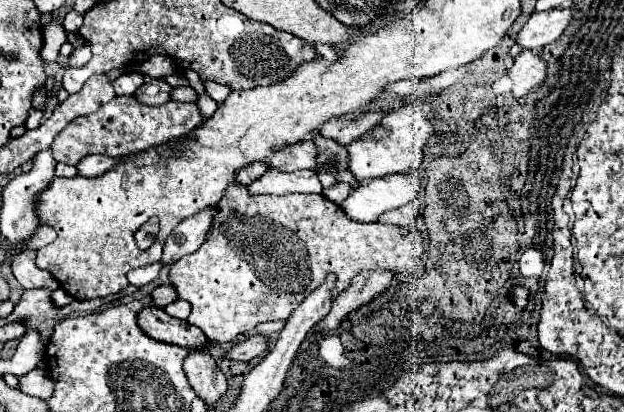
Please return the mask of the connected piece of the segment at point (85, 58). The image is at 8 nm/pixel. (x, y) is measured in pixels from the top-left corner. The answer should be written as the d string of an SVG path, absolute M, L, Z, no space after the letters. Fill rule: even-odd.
M83 46L83 48L77 48L77 50L73 52L73 56L69 58L69 66L71 66L71 68L79 68L79 66L85 66L89 60L91 60L89 46Z

